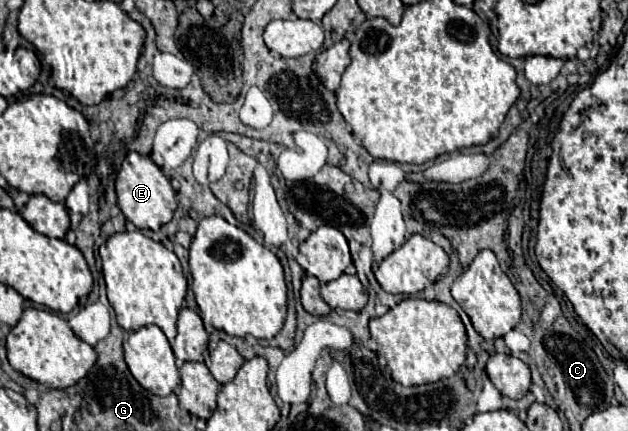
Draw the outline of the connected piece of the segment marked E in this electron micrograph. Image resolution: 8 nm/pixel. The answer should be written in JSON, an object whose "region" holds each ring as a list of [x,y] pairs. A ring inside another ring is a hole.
{"region":[[[129,152],[121,162],[119,174],[115,178],[115,190],[121,212],[139,230],[159,230],[163,224],[167,224],[173,218],[173,212],[177,208],[175,190],[169,178],[149,156],[141,156],[139,152]]]}

